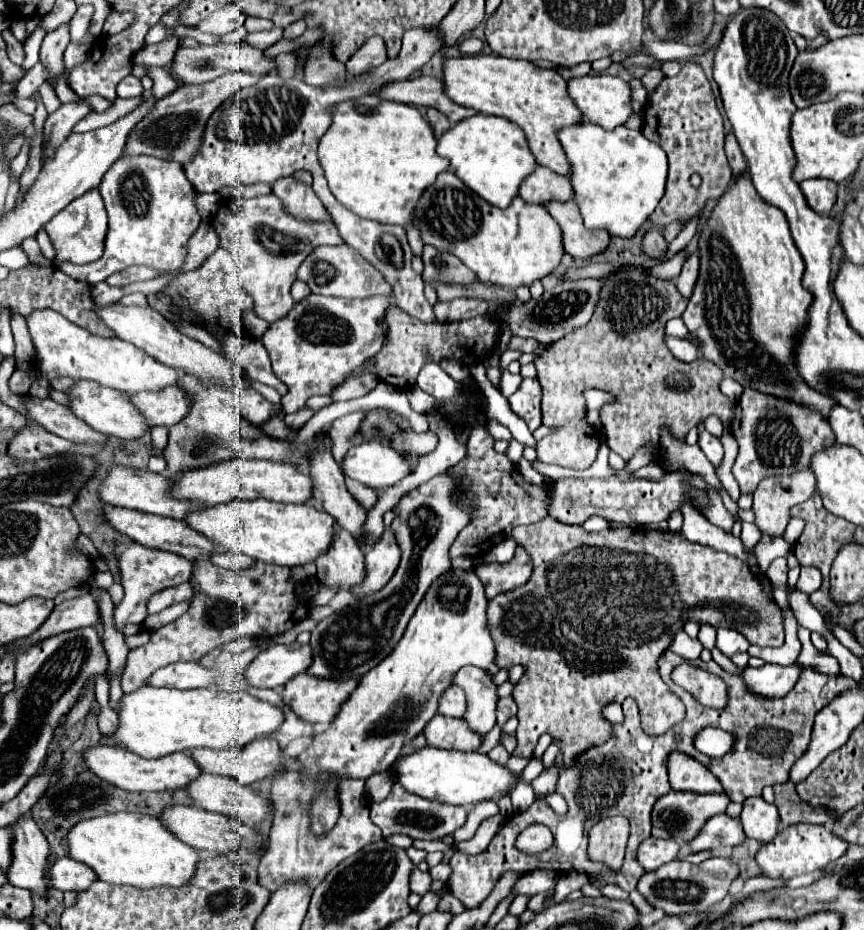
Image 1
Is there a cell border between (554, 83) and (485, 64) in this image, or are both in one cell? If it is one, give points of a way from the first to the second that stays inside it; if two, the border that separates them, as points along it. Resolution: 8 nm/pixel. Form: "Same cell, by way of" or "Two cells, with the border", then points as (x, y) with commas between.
Same cell, by way of (543, 96), (495, 77)

